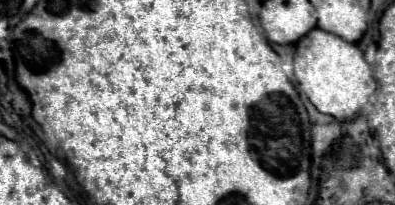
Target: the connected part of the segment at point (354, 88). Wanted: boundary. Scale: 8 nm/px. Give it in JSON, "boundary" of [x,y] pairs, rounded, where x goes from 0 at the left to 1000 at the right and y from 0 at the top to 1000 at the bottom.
{"boundary":[[[792,141],[752,210],[742,346],[757,424],[777,454],[803,541],[848,580],[899,571],[954,434],[954,405],[944,405],[944,337],[919,288],[914,239],[818,141]]]}

